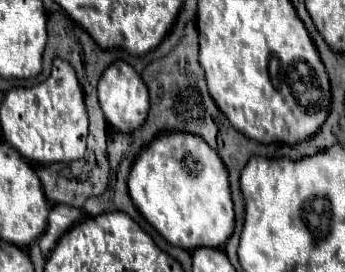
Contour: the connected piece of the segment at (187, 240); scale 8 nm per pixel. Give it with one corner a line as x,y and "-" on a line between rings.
166,133
136,157
128,191
146,221
170,243
186,251
222,247
234,231
234,203
228,171
218,153
198,135

